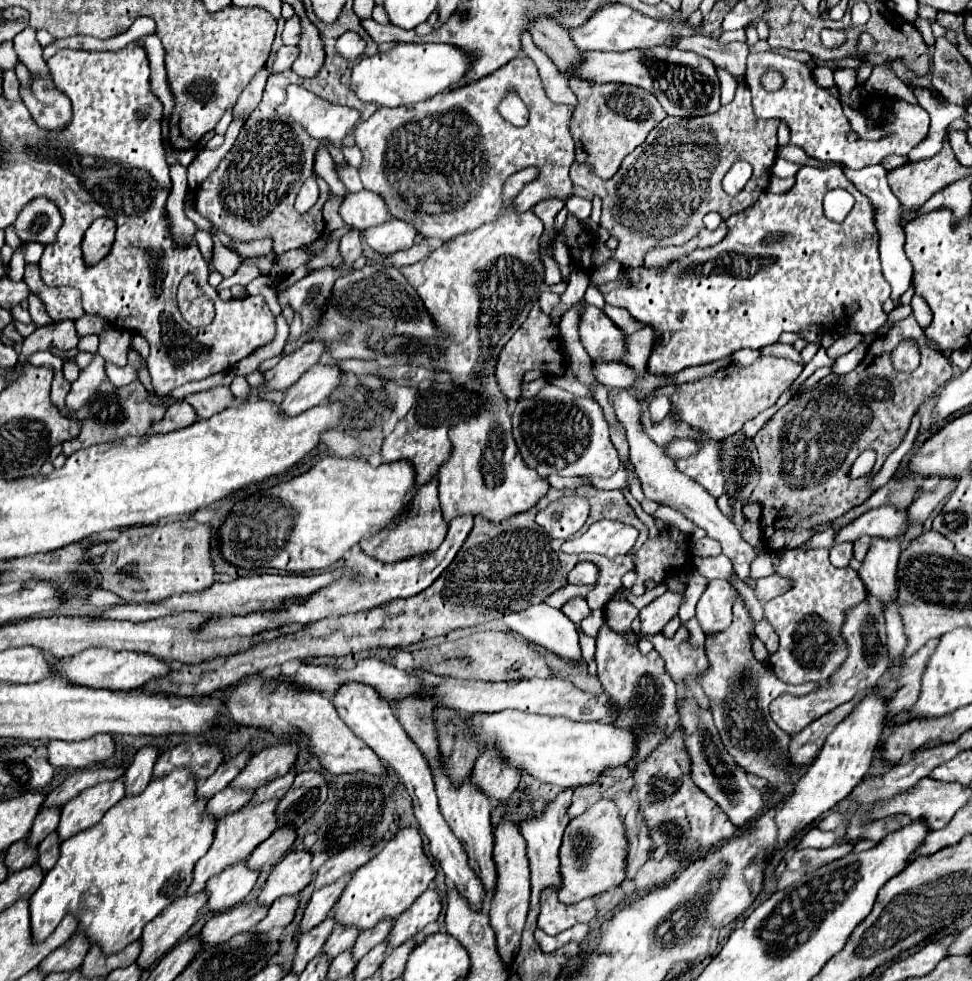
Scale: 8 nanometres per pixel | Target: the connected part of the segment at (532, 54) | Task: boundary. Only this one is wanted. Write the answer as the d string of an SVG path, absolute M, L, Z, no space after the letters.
M524 32L521 36L522 50L517 55L518 58L528 57L534 60L534 64L538 66L538 72L540 72L540 78L544 82L544 88L546 88L546 94L554 100L554 102L564 102L564 106L570 106L574 108L578 102L576 102L576 96L574 92L568 88L568 80L564 74L558 72L558 68L552 64L552 60L534 44L529 32Z

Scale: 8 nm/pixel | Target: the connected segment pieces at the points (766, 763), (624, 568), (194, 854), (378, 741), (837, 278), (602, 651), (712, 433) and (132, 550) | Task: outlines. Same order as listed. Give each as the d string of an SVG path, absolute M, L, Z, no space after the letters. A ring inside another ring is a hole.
M736 594L734 600L734 620L726 630L712 632L706 636L706 654L708 654L708 670L704 670L698 676L698 684L704 688L706 696L710 698L710 708L714 714L716 728L720 732L722 744L728 748L730 756L736 760L740 768L744 768L748 774L760 776L770 782L770 786L792 786L800 776L792 772L788 766L774 766L776 760L784 756L788 750L790 736L786 732L780 732L780 728L772 722L768 704L774 696L780 694L794 694L802 696L808 694L820 684L802 684L792 686L778 680L778 676L772 672L770 664L758 662L752 654L752 634L754 634L754 620L742 600L740 594Z
M550 488L536 506L532 506L528 512L510 516L504 520L504 524L492 524L490 520L480 520L480 516L476 516L474 528L460 548L456 560L430 588L416 596L394 600L356 614L324 618L320 622L306 624L304 628L296 626L296 632L282 630L274 640L262 640L244 652L172 668L168 676L162 676L162 680L150 680L150 684L144 684L142 688L148 688L148 692L176 692L176 696L206 696L226 684L238 682L244 676L260 674L266 668L278 668L286 660L304 660L308 656L346 656L348 652L362 652L380 646L398 648L448 634L456 628L486 624L490 620L502 618L508 612L520 612L530 604L544 602L552 592L568 584L568 572L584 560L594 562L600 570L598 582L588 594L588 606L590 610L604 610L610 598L622 588L620 578L634 568L634 560L628 556L610 560L598 554L564 554L560 550L564 540L550 538L534 522L534 516L538 508L546 508L550 504L550 496L564 496L566 492L572 490Z
M176 768L170 774L152 780L142 794L122 798L96 826L64 840L60 848L60 860L30 898L34 940L38 942L52 934L66 912L80 920L78 930L84 932L92 944L100 944L106 956L116 954L132 940L138 940L140 932L150 920L154 920L180 894L186 894L188 884L192 884L194 864L208 852L214 840L214 828L218 820L206 812L208 800L198 798L196 790L196 778L188 774L188 768Z
M348 680L348 684L340 684L340 688L332 694L332 702L334 702L340 718L352 728L352 732L358 738L362 738L376 752L376 756L386 760L386 764L400 776L408 794L412 796L414 814L420 824L420 830L430 840L430 852L440 862L440 866L446 874L446 880L456 886L456 890L468 900L472 910L482 910L484 898L486 898L484 884L480 884L480 878L468 864L468 854L464 852L464 846L460 844L460 840L454 836L454 832L450 830L450 826L444 822L444 818L440 814L434 780L432 780L432 772L430 772L426 758L422 756L418 746L410 740L410 736L404 732L402 724L398 722L398 718L394 716L392 708L390 708L390 704L380 700L376 690L368 688L368 684L354 682L354 680Z
M804 166L796 174L792 190L784 194L764 192L756 204L740 214L732 214L726 220L728 234L716 246L698 248L680 260L672 260L664 270L642 264L638 268L640 280L636 284L630 284L626 278L630 266L622 266L618 278L600 284L598 290L606 304L626 308L636 322L654 330L658 342L646 364L650 374L680 372L688 366L708 364L728 358L740 348L764 348L774 344L782 332L798 332L810 324L824 324L826 330L836 330L844 324L846 314L860 334L870 334L884 326L886 314L882 304L891 295L890 284L884 280L880 268L878 230L872 216L874 208L870 200L846 180L840 167L821 170ZM832 188L848 188L856 200L842 224L828 220L822 210L822 198ZM854 300L860 308L856 314L850 314L850 304Z
M608 622L602 624L596 638L596 662L598 678L608 694L608 700L620 708L616 724L632 728L638 736L638 754L628 764L630 768L636 768L636 764L644 760L652 750L656 750L656 746L664 740L666 722L676 714L676 684L668 676L664 660L656 652L641 656L637 644L628 643L623 635L608 626Z
M760 356L750 366L738 366L730 362L730 368L724 366L712 376L696 380L696 384L678 384L672 404L680 410L680 416L686 424L704 432L712 440L724 440L736 434L746 420L774 406L778 396L800 376L800 372L800 364L776 356Z
M174 520L164 526L134 526L118 534L96 564L100 586L124 602L156 602L172 594L196 594L214 582L210 562L210 528L194 520Z

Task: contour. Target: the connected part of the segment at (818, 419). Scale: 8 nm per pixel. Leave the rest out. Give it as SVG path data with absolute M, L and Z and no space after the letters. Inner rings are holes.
M914 316L900 320L898 324L894 324L894 328L890 330L888 336L876 338L870 344L870 348L868 348L864 360L858 364L858 368L854 368L850 374L844 374L844 376L830 374L830 376L818 380L814 386L800 390L754 436L754 444L760 454L760 484L756 486L752 496L748 500L744 500L744 504L756 502L760 506L760 512L762 512L760 524L764 530L770 530L770 532L764 532L766 550L782 552L782 550L800 548L814 536L816 526L834 522L836 518L844 516L848 510L864 504L868 500L868 496L874 492L868 486L868 482L874 474L880 472L888 454L900 446L916 408L952 378L950 360L944 358L940 352L930 350L926 346L924 338L926 338L924 330L918 326ZM902 340L918 342L920 366L914 372L896 372L890 362L892 350ZM864 450L876 450L876 464L868 476L850 480L848 478L850 468Z

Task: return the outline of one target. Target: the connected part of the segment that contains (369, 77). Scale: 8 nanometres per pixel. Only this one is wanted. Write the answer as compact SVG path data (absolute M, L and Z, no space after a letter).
M398 44L388 52L364 56L352 68L350 86L352 92L366 104L396 108L424 102L448 88L454 88L464 78L470 64L472 58L450 44Z

